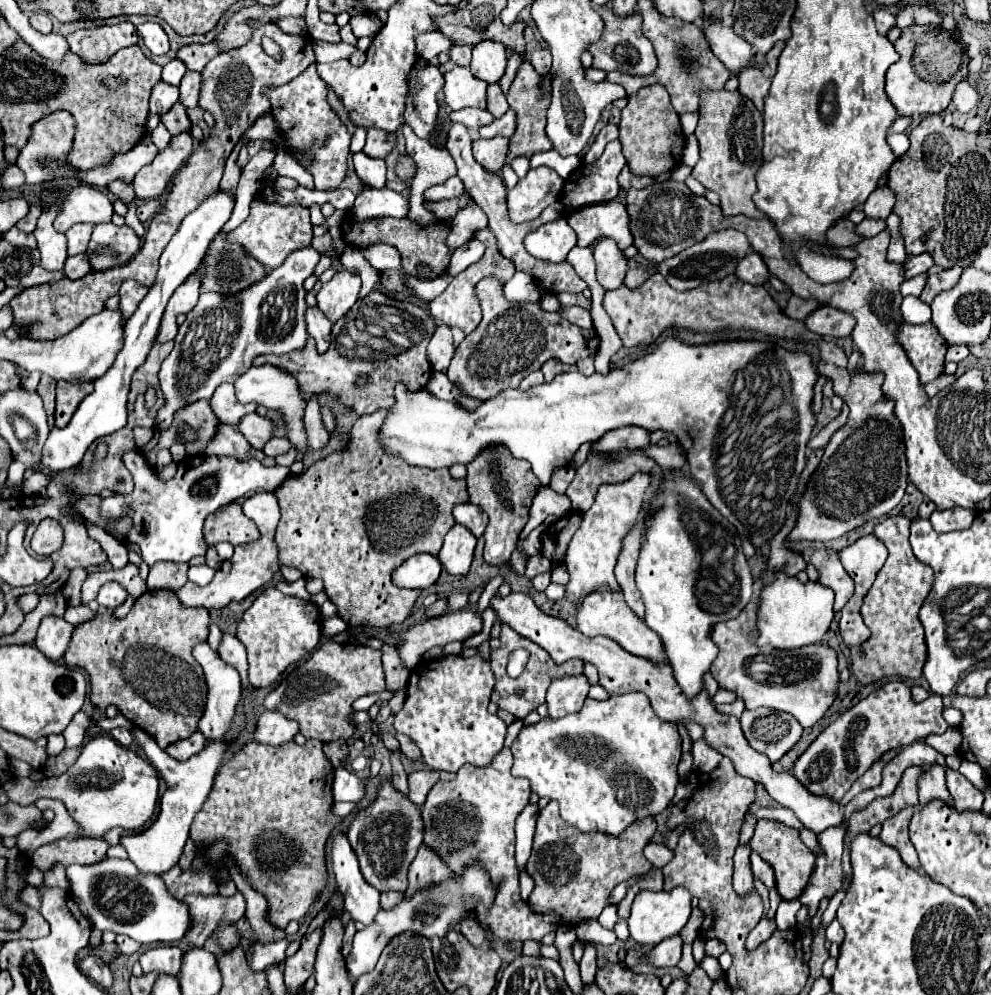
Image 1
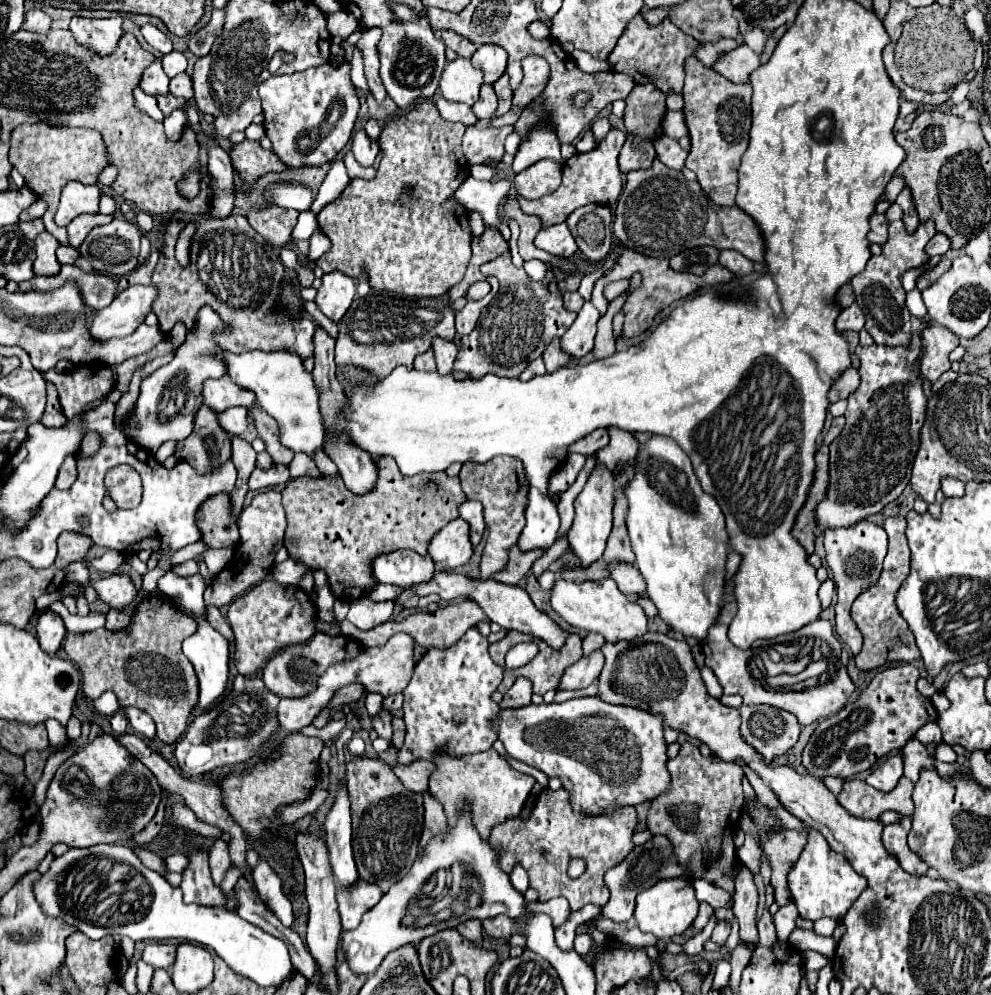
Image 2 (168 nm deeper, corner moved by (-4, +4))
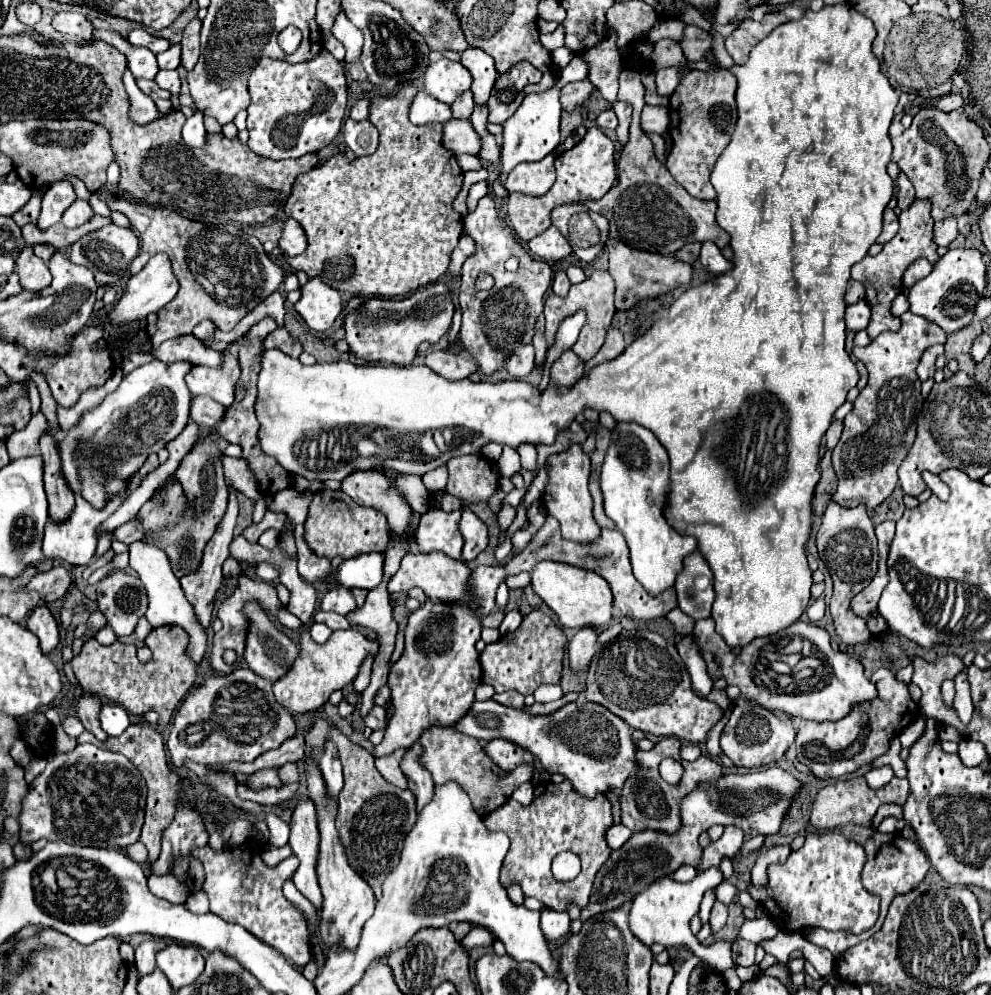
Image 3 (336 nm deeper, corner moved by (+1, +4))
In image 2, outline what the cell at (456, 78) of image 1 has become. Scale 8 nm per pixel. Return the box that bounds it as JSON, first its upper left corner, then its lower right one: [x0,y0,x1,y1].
[438,58,482,106]

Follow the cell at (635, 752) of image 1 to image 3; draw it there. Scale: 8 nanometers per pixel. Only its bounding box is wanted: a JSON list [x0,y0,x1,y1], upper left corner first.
[455,700,639,798]

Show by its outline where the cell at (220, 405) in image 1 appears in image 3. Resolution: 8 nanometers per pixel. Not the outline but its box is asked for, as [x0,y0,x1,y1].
[185,352,239,406]

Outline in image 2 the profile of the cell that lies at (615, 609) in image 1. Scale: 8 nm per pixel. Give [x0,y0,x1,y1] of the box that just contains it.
[550,578,648,642]

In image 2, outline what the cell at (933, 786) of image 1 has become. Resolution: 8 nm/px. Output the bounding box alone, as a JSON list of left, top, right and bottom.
[900,738,934,782]

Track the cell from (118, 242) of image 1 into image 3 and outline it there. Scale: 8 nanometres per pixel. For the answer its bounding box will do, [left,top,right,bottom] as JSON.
[69,224,141,284]

